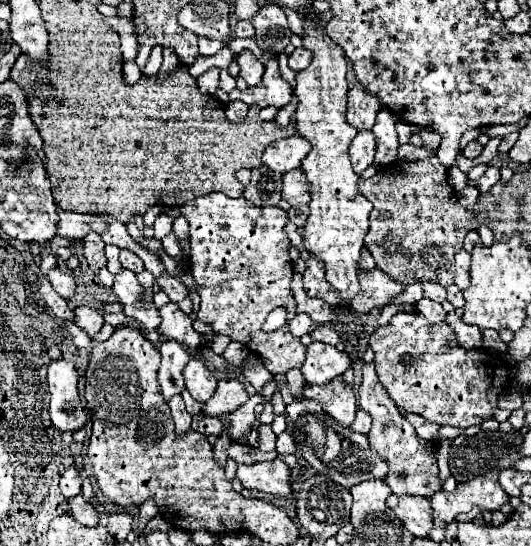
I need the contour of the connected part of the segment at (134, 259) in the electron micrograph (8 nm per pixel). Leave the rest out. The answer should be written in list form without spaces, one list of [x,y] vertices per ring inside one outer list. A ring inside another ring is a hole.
[[[123,249],[119,259],[121,259],[121,265],[123,265],[123,269],[129,269],[129,271],[133,271],[133,273],[141,273],[141,271],[143,271],[141,259],[139,259],[135,253],[129,253],[127,249]]]

